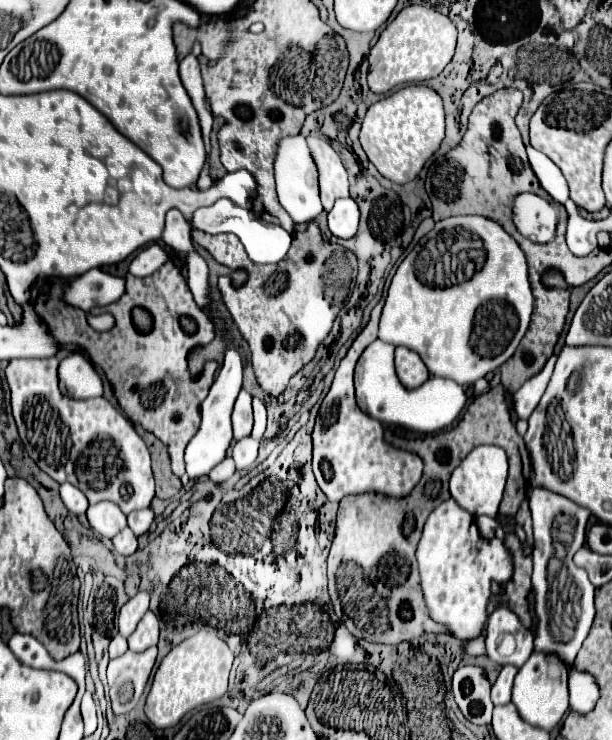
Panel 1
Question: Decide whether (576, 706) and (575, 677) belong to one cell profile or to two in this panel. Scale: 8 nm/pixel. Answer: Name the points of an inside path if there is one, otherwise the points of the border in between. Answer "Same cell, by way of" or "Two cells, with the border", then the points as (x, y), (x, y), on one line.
Same cell, by way of (577, 692)

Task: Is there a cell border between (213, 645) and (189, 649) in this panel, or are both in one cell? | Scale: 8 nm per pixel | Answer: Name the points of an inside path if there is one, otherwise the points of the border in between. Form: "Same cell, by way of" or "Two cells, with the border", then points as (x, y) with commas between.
Same cell, by way of (201, 648)

